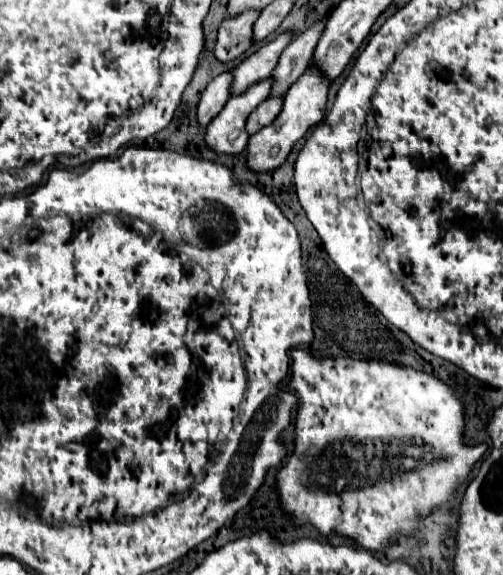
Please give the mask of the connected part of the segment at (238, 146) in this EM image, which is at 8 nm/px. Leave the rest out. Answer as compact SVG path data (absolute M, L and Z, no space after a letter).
M264 79L262 83L252 85L244 95L228 99L224 109L206 127L206 147L224 155L240 155L248 143L248 133L244 129L246 119L252 109L268 97L270 85L270 79Z

